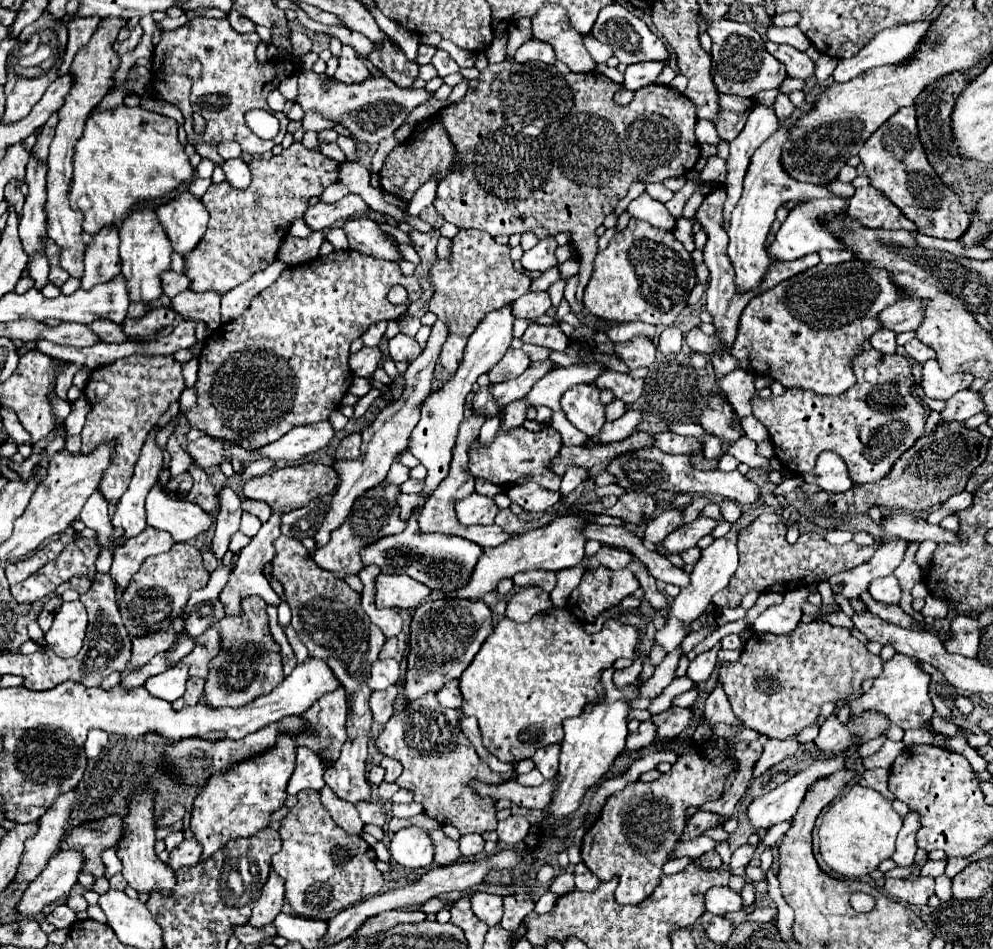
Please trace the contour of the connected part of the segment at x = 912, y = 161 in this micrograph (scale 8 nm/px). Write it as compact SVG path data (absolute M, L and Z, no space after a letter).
M902 108L892 114L860 148L860 158L872 186L882 190L900 212L916 224L916 232L936 236L944 240L958 240L970 226L970 214L962 210L962 204L954 192L950 192L942 180L934 174L926 162L926 152L918 142L918 128L914 108Z

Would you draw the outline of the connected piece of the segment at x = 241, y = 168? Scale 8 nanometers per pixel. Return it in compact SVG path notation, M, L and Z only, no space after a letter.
M240 158L226 160L226 162L222 164L222 170L224 170L224 174L226 174L226 182L228 182L232 188L246 190L246 186L250 184L250 170L246 170L246 164L244 164Z

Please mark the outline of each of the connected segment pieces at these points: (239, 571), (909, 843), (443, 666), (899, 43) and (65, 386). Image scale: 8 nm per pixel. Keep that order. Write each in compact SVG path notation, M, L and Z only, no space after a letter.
M272 514L270 520L266 524L262 524L260 532L252 538L252 542L238 554L238 562L236 562L236 568L234 572L230 574L230 580L228 580L228 586L220 592L218 600L224 604L224 612L226 616L238 616L242 610L240 610L240 602L248 596L262 596L266 600L268 606L278 606L280 604L280 598L278 594L270 588L268 584L268 578L262 574L262 568L264 564L272 562L274 558L274 546L272 546L272 540L280 536L280 514Z
M910 812L906 818L904 818L904 826L902 830L898 832L898 838L896 838L896 850L892 854L892 860L896 862L896 866L900 868L906 868L906 866L912 866L914 864L914 854L916 854L916 832L918 832L918 814Z
M434 598L420 604L410 624L410 652L402 698L406 704L428 692L438 692L448 680L458 680L492 634L492 610L482 600Z
M918 20L918 22L910 22L910 24L898 24L892 28L886 28L882 32L878 32L856 56L852 56L850 60L838 60L838 66L832 74L834 82L848 82L856 76L860 76L862 72L876 68L876 66L904 66L906 62L910 62L910 58L914 58L922 38L928 34L930 26L934 20Z
M71 363L64 372L62 372L57 380L56 380L56 386L55 386L55 392L56 394L62 398L63 400L68 401L67 399L67 392L68 389L72 386L72 380L74 375L79 370L84 370L88 374L91 373L91 370L86 366L77 365L74 363Z

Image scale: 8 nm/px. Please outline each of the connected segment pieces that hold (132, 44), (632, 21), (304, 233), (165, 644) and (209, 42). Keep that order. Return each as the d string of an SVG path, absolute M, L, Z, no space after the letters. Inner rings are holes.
M136 24L134 28L122 28L118 38L116 38L116 42L114 42L114 50L122 56L122 54L134 50L142 36L144 36L144 30L142 30L140 24Z
M614 2L614 4L610 4L610 6L606 6L606 8L600 10L598 20L596 20L594 28L592 28L592 36L596 40L604 42L604 44L610 44L612 50L614 50L614 56L622 64L626 64L626 66L636 64L636 62L646 62L646 60L666 62L670 58L664 42L656 34L652 34L650 28L636 14L632 14L626 6L618 4L618 2Z
M303 219L294 220L288 231L290 235L299 238L307 238L311 233L313 233L313 230L310 230L310 228L306 226Z
M184 612L170 622L166 630L144 634L142 638L132 640L132 660L128 670L136 670L144 666L150 658L154 658L160 652L166 652L178 638L178 634L184 630Z
M194 18L194 20L186 22L184 26L176 28L176 30L162 30L162 32L160 32L160 42L158 42L158 46L154 48L154 56L152 56L152 64L154 64L154 90L158 90L158 96L160 96L160 98L164 98L166 102L170 102L170 104L174 104L174 106L178 106L178 108L182 110L182 114L184 114L184 118L186 118L186 122L184 122L184 130L186 130L186 138L188 138L188 142L190 142L190 144L208 142L208 144L218 146L218 144L220 144L220 142L224 142L224 140L236 140L236 142L242 146L242 150L244 150L244 152L248 152L248 154L264 154L264 152L272 150L276 144L280 144L280 142L282 142L282 138L284 138L284 134L286 134L286 126L288 126L288 118L286 118L284 114L274 112L274 116L280 120L280 132L278 132L278 136L276 136L274 140L262 140L262 138L258 138L254 132L250 132L250 128L248 128L248 126L246 126L246 122L244 122L244 114L246 114L248 110L252 110L252 108L262 108L262 110L272 112L272 110L268 108L268 104L266 104L266 96L268 96L268 92L270 92L270 90L274 90L274 88L278 86L278 82L282 82L284 78L298 74L298 70L302 70L302 68L300 68L300 64L298 64L292 56L284 56L284 64L282 64L282 66L280 66L280 64L274 64L274 62L270 62L270 60L268 60L266 64L260 64L260 62L258 62L258 58L256 58L256 46L258 46L258 34L256 34L256 32L240 34L240 32L236 32L236 30L230 26L230 22L228 22L226 18L222 18L222 20ZM192 112L198 112L198 114L202 114L202 116L204 116L204 120L206 120L204 134L196 134L196 132L194 132Z

